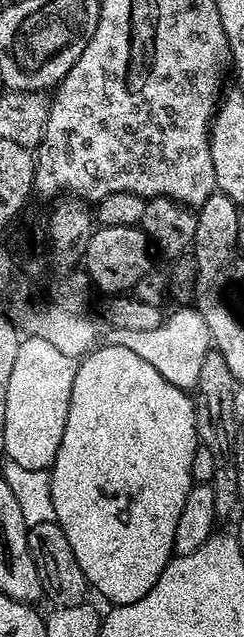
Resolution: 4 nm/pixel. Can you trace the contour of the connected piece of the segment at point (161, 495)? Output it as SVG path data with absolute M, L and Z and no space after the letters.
M103 343L78 362L65 431L67 434L61 439L57 459L49 470L55 520L65 531L65 539L69 539L69 547L73 547L73 555L77 555L77 563L81 563L81 571L85 571L88 586L94 592L96 589L105 600L111 601L107 603L112 606L137 603L137 599L141 599L153 587L153 583L157 583L161 571L175 553L173 535L177 535L177 519L181 519L181 510L185 507L185 499L193 484L191 480L193 455L201 448L199 432L195 426L195 402L192 394L169 383L156 367L141 359L141 355L135 355L129 347Z

